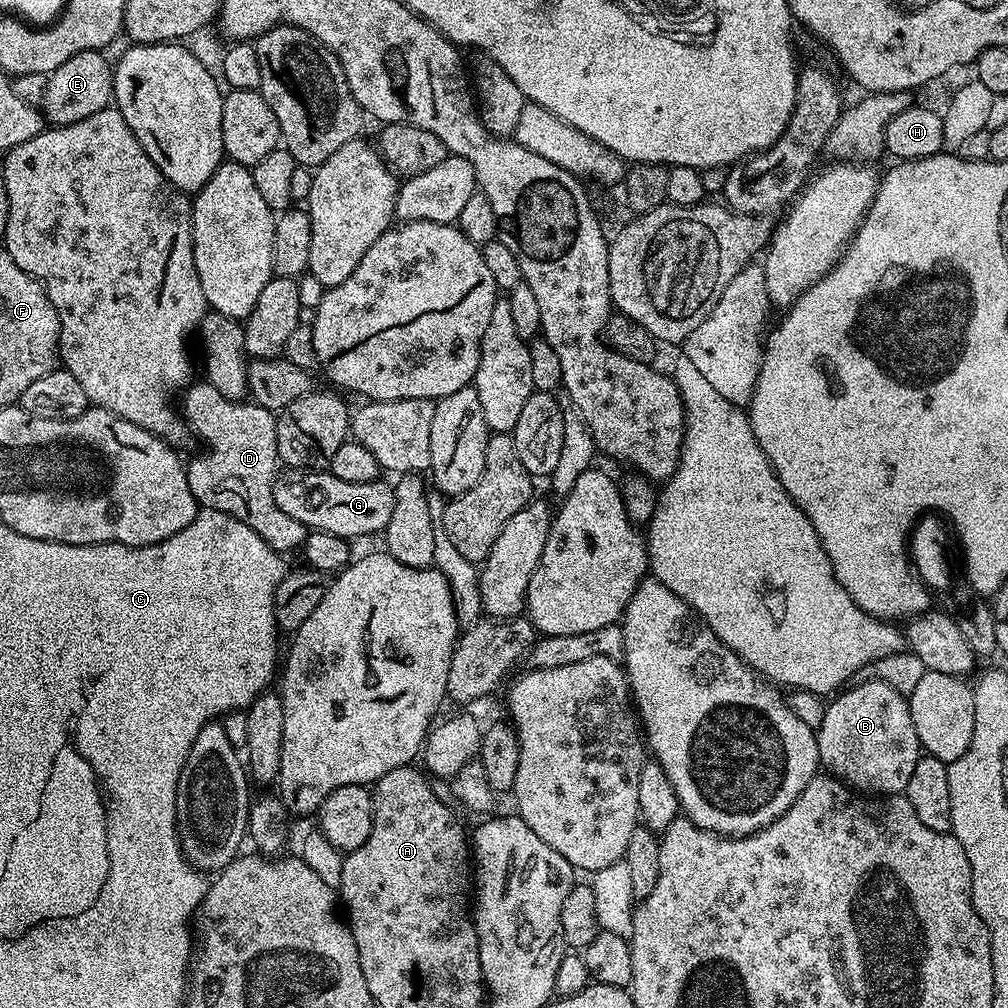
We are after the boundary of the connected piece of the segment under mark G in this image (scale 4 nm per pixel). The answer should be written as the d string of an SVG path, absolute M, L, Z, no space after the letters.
M288 468L281 471L275 482L272 483L274 502L278 502L278 510L282 514L290 514L298 522L304 524L305 529L319 530L338 534L345 538L352 536L372 536L383 533L385 526L390 522L393 513L396 494L391 483L383 484L383 479L377 478L370 482L342 482L342 478L332 475L328 470L304 470Z

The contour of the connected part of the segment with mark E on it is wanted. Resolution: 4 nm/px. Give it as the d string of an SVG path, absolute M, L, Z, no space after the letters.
M100 50L75 52L62 66L58 66L53 72L47 73L48 85L44 91L42 111L45 121L49 125L73 124L82 122L82 118L90 118L90 114L98 114L98 110L109 107L113 103L112 73L113 65L108 64Z

